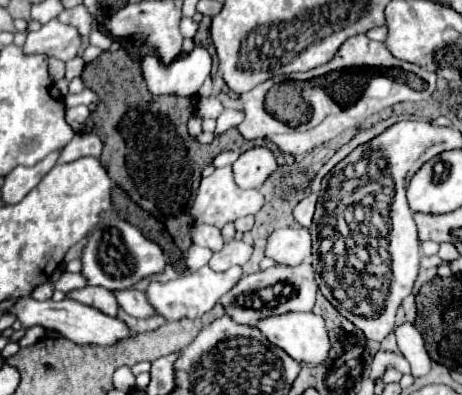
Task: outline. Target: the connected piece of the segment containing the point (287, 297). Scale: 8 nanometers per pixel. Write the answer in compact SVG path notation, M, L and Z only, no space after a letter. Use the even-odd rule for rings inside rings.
M303 262L297 268L287 268L279 264L265 272L255 272L247 278L241 278L219 302L225 306L227 314L233 314L233 320L237 324L255 326L257 320L267 316L279 316L285 312L311 312L315 296L317 296L315 272L309 262Z

